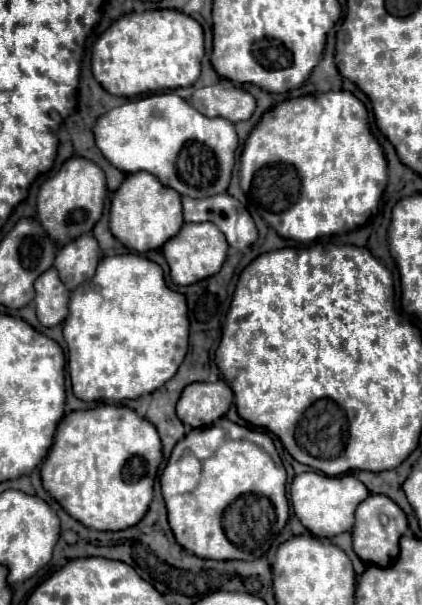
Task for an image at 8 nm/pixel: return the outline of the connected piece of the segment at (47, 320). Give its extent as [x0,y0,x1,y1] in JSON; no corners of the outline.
[36,268,70,326]

